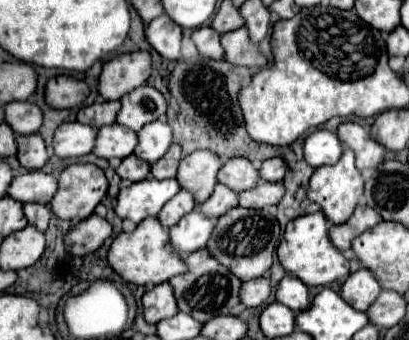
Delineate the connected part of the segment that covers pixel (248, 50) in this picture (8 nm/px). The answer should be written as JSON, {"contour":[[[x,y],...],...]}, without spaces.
{"contour":[[[245,27],[223,33],[221,35],[221,45],[223,45],[223,59],[231,65],[243,65],[243,67],[265,67],[267,59],[259,53],[259,47],[251,43],[249,33]]]}

